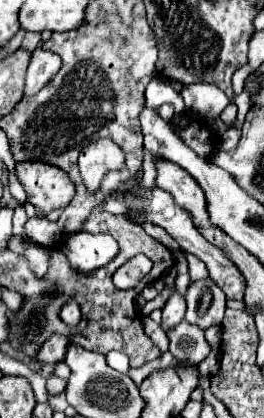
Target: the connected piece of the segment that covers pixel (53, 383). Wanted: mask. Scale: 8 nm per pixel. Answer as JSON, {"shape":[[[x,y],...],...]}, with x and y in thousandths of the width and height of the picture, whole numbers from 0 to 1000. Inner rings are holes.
{"shape":[[[197,895],[174,904],[174,933],[182,933],[189,947],[212,947],[212,943],[242,938],[242,928],[250,928],[250,909],[227,909],[227,904],[197,900]]]}

